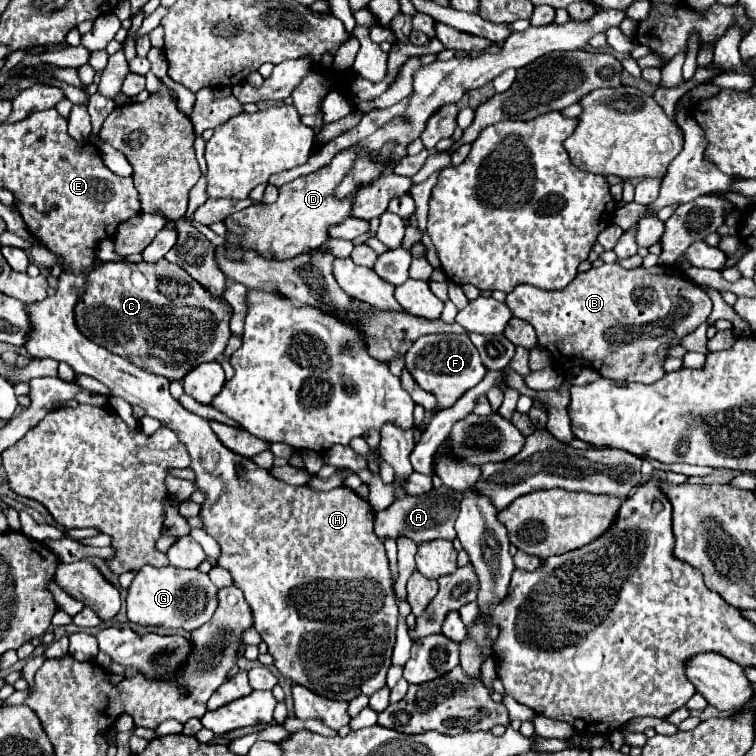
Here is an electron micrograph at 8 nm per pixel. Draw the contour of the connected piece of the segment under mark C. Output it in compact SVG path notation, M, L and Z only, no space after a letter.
M165 258L155 264L111 262L93 270L89 274L89 288L75 306L75 318L79 330L95 344L127 358L145 372L165 376L169 380L181 380L181 376L187 376L191 368L217 360L231 338L231 306L221 296L211 296L211 292L195 282L183 268L167 262Z

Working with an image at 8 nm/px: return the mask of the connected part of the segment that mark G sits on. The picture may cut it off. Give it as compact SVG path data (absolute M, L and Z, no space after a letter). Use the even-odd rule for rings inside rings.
M143 566L135 580L129 586L129 594L127 594L127 618L129 622L141 624L141 626L163 626L163 628L181 628L185 632L191 632L199 626L203 626L215 612L217 608L217 588L211 584L207 574L201 574L199 570L181 570L175 566L163 566L163 568L155 568L155 566ZM203 592L205 594L205 604L199 606L197 604L197 596Z

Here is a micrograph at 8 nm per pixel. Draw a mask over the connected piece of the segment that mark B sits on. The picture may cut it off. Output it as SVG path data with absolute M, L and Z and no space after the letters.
M619 264L593 266L587 272L579 272L563 290L517 286L507 294L505 304L511 308L513 316L535 328L539 346L545 346L555 360L559 352L559 358L565 358L571 364L591 366L605 378L643 384L651 384L665 374L661 366L667 358L667 348L679 344L685 334L699 328L711 314L709 296L675 266L653 266L649 270L645 266L627 270Z

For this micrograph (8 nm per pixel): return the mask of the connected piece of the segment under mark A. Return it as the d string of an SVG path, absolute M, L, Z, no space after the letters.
M447 486L435 488L423 496L405 496L403 500L393 502L387 510L375 514L375 534L383 540L387 536L397 538L397 536L407 536L413 542L421 544L425 540L453 540L457 534L453 530L453 524L457 520L457 510L459 510L459 494L449 490Z

